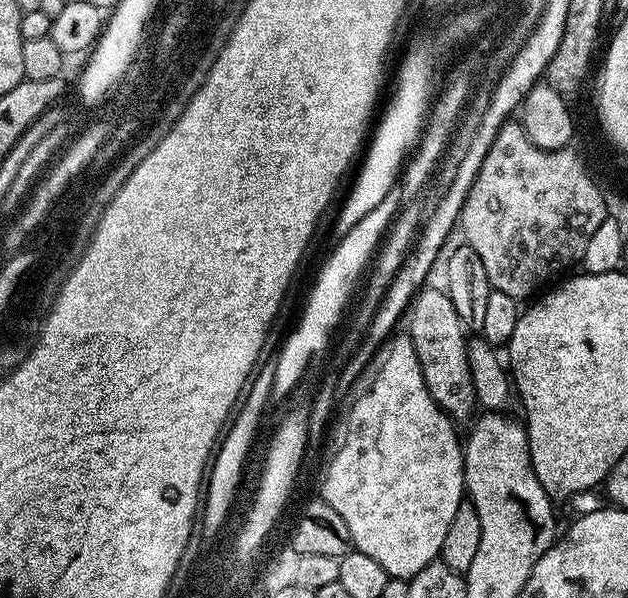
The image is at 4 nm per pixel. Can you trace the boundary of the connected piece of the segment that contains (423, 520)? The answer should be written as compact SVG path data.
M408 334L394 335L388 341L388 348L373 385L354 402L349 412L345 441L325 472L319 496L347 522L356 551L375 558L389 577L409 580L441 555L451 518L455 518L455 510L459 510L466 495L465 453L462 437L457 437L458 425L431 398L431 390L423 382L423 370L419 358L415 358L411 338Z

